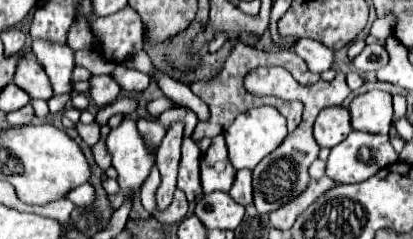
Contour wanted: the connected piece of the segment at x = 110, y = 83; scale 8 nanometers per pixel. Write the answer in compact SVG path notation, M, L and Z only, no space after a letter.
M92 76L90 94L98 106L106 106L120 96L120 86L112 76Z

